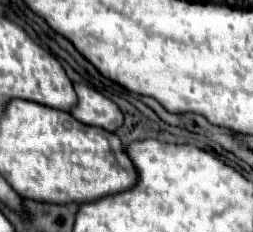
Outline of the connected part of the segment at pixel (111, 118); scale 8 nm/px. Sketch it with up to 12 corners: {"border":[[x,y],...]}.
{"border":[[75,84],[69,110],[87,126],[109,132],[123,124],[115,102],[85,84]]}

